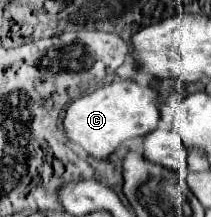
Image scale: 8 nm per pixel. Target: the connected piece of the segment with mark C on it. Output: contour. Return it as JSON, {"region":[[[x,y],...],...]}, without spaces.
{"region":[[[112,81],[110,85],[104,85],[96,89],[94,93],[88,93],[76,101],[72,101],[66,107],[64,115],[64,129],[66,139],[70,143],[82,145],[84,153],[94,159],[106,159],[110,153],[114,153],[124,141],[134,137],[144,137],[150,131],[156,129],[160,111],[156,105],[158,93],[150,87],[140,87],[136,81]]]}

